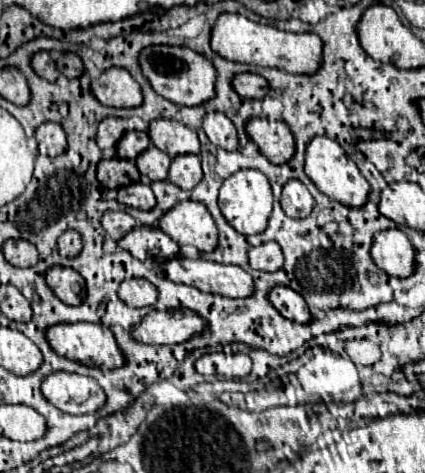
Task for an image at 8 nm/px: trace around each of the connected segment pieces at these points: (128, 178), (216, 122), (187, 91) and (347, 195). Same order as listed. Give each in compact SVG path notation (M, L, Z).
M112 157L112 159L102 159L98 163L98 181L106 189L118 189L140 181L140 173L132 161Z
M208 113L202 121L202 129L208 135L208 139L226 149L226 151L236 151L238 149L238 137L236 137L236 127L234 123L222 115L222 113Z
M150 45L140 51L140 69L144 77L150 81L152 89L162 95L164 99L176 103L176 105L200 105L214 97L214 81L216 81L216 69L212 63L188 49L188 47L172 47L172 45Z
M314 137L308 143L304 157L306 157L306 161L304 161L306 175L312 179L312 183L324 195L328 195L330 199L340 201L344 205L350 205L350 207L360 207L366 203L370 187L368 187L366 179L362 177L362 173L358 171L358 167L354 165L354 161L346 157L344 149L336 141L332 141L330 137Z

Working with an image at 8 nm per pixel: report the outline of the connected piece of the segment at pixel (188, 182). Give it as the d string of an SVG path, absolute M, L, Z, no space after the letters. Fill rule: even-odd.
M178 155L172 159L168 181L178 185L180 189L192 189L200 183L202 169L200 169L200 157L198 155Z

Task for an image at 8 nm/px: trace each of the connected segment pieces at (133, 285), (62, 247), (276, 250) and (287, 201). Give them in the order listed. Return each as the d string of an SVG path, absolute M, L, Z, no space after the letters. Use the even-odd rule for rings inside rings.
M126 279L126 281L120 283L118 297L128 307L146 307L146 305L154 305L156 303L158 291L146 279Z
M64 231L58 237L58 251L62 257L76 257L82 251L82 239L78 231Z
M272 241L252 247L248 251L248 259L250 259L250 267L258 269L258 271L278 271L284 263L280 245L272 243Z
M290 179L280 197L280 205L288 217L308 217L314 209L314 197L298 179Z

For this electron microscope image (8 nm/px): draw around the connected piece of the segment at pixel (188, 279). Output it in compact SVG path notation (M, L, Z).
M174 257L174 261L158 263L162 275L174 283L192 285L200 291L224 295L224 297L248 297L252 295L252 277L236 265L220 265L206 259Z

